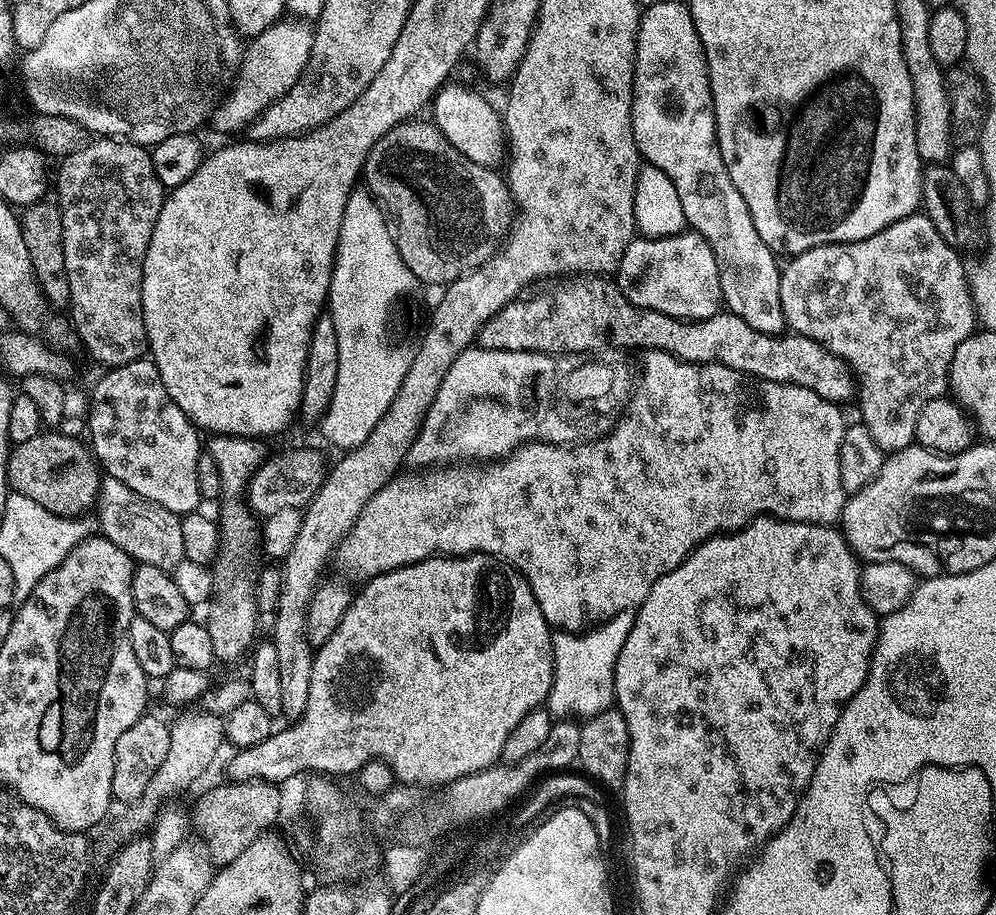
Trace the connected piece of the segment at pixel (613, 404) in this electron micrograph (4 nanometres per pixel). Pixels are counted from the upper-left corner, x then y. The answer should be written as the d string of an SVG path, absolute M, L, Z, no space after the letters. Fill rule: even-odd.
M479 346L467 348L458 358L454 358L454 366L446 370L446 378L442 378L442 386L438 386L438 394L434 402L430 402L430 410L420 427L420 433L415 442L412 443L411 459L418 460L419 465L430 466L438 460L450 460L460 456L492 456L500 458L507 455L513 449L527 442L547 442L550 444L562 444L571 446L589 440L595 440L601 436L607 436L612 428L619 422L624 414L628 401L634 391L632 376L620 364L603 364L596 358L580 358L577 364L571 364L569 357L564 354L553 354L551 352L507 352L506 350L486 350Z

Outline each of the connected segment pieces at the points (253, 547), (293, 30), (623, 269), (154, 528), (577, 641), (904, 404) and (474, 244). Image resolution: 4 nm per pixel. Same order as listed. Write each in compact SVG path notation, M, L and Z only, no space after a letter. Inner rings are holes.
M219 434L213 435L209 440L212 441L209 444L207 441L206 452L214 458L214 462L218 462L218 474L222 478L222 503L219 505L220 516L218 515L220 545L211 565L212 598L206 605L206 623L213 657L217 661L234 660L249 649L256 634L256 551L258 554L262 548L262 532L258 527L257 517L244 499L252 476L266 459L265 441L251 436Z
M288 20L277 22L262 34L247 41L235 69L236 81L228 92L228 97L210 112L210 124L220 132L240 132L249 127L282 94L298 82L302 70L307 66L312 49L313 29L305 23ZM285 22L288 22L284 24Z
M685 230L677 236L667 236L650 240L637 238L626 246L626 254L622 254L622 262L616 267L614 283L620 287L622 294L636 306L658 310L662 314L670 314L679 320L701 320L710 318L715 312L721 311L724 295L720 285L718 262L714 258L714 250L697 232Z
M107 474L100 478L94 512L98 514L96 522L101 535L114 542L133 561L171 571L180 560L184 559L180 516L140 496L118 478Z
M619 612L614 618L579 634L557 631L553 635L554 678L546 701L553 717L589 718L613 707L616 698L614 670L618 654L622 654L622 646L626 643L626 634L630 634L632 617L632 612Z
M913 214L886 226L886 230L878 230L878 234L870 234L870 238L862 238L858 242L849 244L819 244L817 248L811 248L805 252L791 257L783 265L780 273L780 297L782 298L782 310L784 311L785 325L795 335L805 336L814 342L818 342L826 350L838 354L847 362L852 369L855 387L858 389L858 400L860 396L859 419L870 430L870 438L878 442L878 446L885 454L891 454L903 448L913 447L916 438L916 426L918 414L926 402L945 395L949 391L948 367L954 358L954 350L965 338L971 336L977 327L976 307L972 304L972 291L968 288L968 272L966 264L960 261L961 253L951 248L934 230L934 226L923 214Z
M413 118L389 130L370 150L370 154L364 163L362 180L368 191L380 201L395 235L398 254L402 254L402 262L406 262L406 266L409 270L416 275L417 281L419 281L421 285L440 284L439 286L447 286L451 284L453 280L457 280L459 276L464 276L467 272L472 272L475 268L480 268L491 256L496 255L498 249L504 244L514 224L514 216L512 218L514 199L512 191L508 189L507 179L505 179L501 173L499 176L499 171L497 171L496 168L487 168L478 162L470 162L470 158L466 158L466 154L459 152L457 148L437 130L435 123L427 123L428 124L423 124L420 118Z

